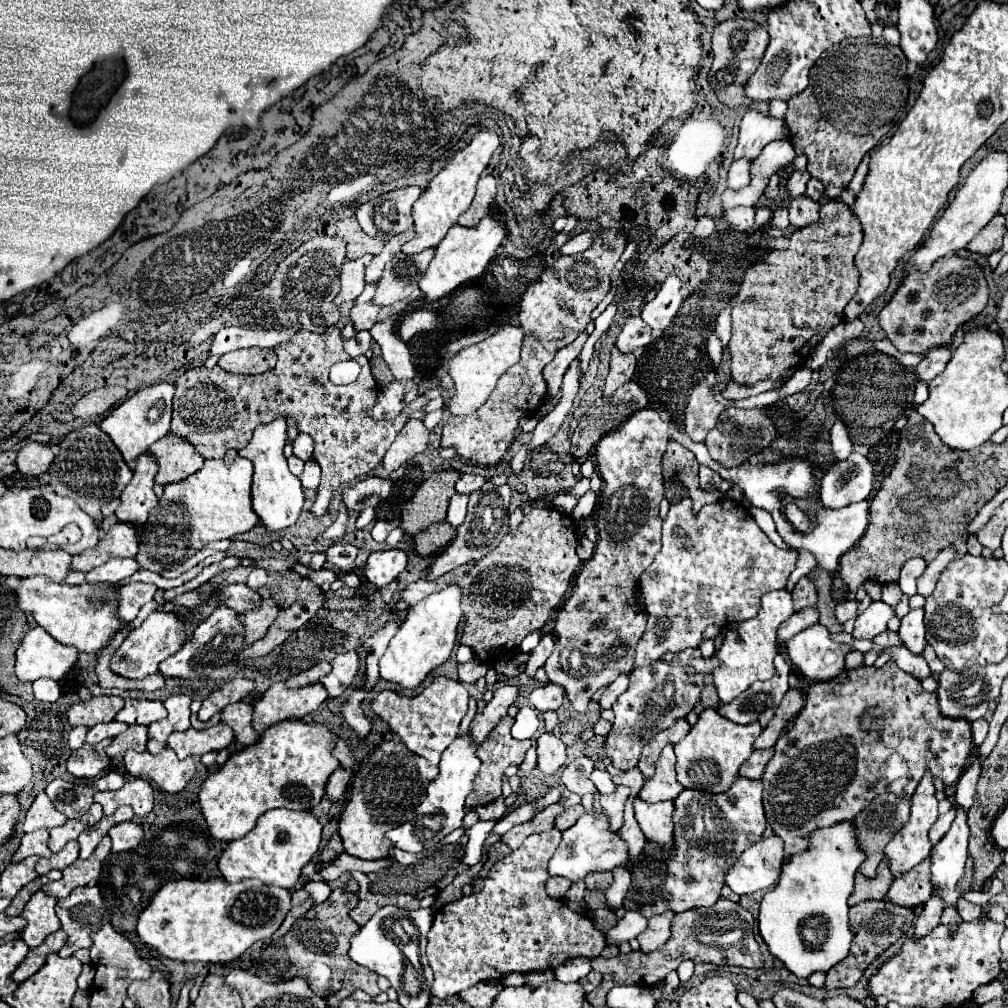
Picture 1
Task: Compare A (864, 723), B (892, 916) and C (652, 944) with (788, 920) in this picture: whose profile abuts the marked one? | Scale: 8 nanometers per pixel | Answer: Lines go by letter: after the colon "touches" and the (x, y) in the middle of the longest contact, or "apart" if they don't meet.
A: touches (815, 829)
B: touches (850, 925)
C: apart

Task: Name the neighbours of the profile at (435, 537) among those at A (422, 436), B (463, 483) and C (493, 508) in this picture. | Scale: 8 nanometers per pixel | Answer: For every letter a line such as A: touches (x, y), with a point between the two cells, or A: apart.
A: apart
B: apart
C: touches (450, 542)

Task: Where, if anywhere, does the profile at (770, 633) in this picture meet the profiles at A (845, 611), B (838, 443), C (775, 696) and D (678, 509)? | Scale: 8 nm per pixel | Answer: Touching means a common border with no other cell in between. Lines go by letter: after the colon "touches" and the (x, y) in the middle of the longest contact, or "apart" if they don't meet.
A: apart
B: apart
C: touches (758, 680)
D: touches (760, 603)

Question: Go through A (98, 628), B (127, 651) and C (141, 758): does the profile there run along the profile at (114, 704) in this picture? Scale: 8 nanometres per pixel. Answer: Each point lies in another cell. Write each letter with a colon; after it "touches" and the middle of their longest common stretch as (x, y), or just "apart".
A: apart
B: apart
C: apart

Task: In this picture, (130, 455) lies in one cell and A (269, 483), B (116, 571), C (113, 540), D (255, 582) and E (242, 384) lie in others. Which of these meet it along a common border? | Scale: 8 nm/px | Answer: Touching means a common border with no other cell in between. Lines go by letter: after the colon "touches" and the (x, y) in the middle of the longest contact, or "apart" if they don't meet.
A: apart
B: apart
C: apart
D: apart
E: touches (172, 407)

